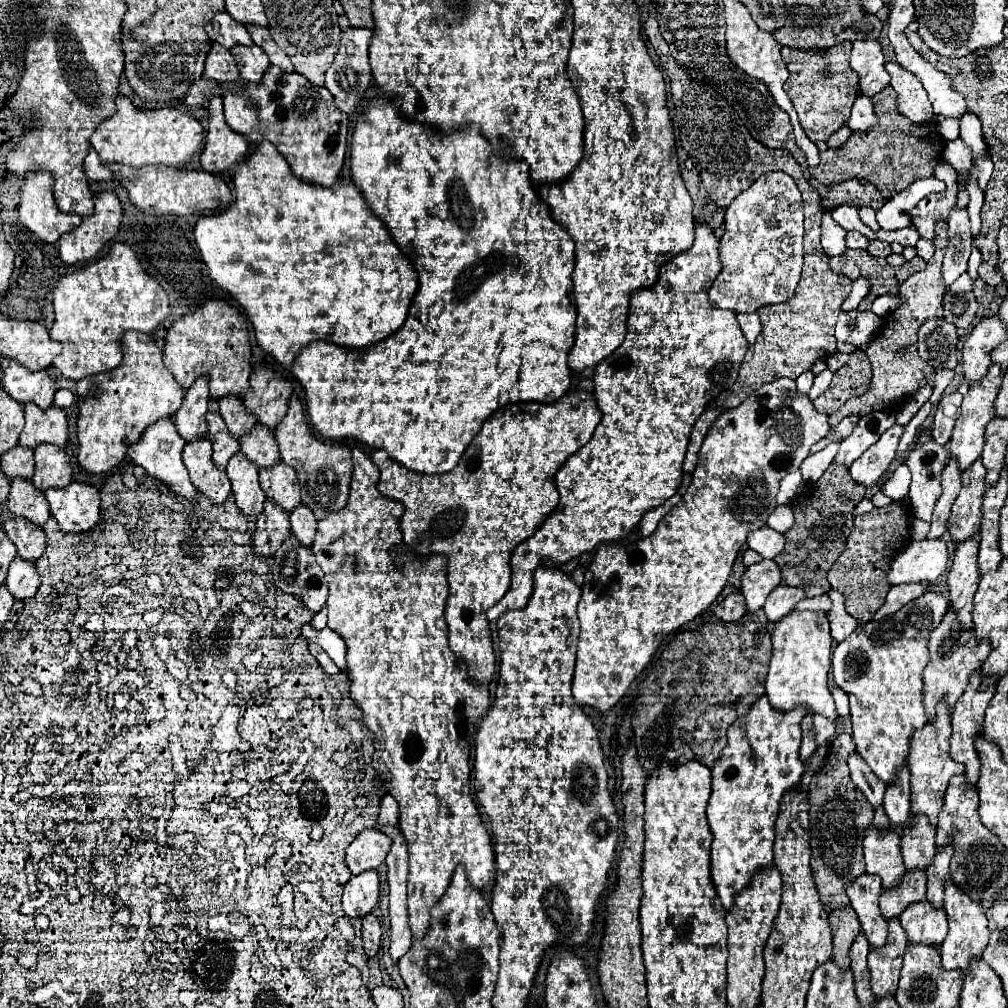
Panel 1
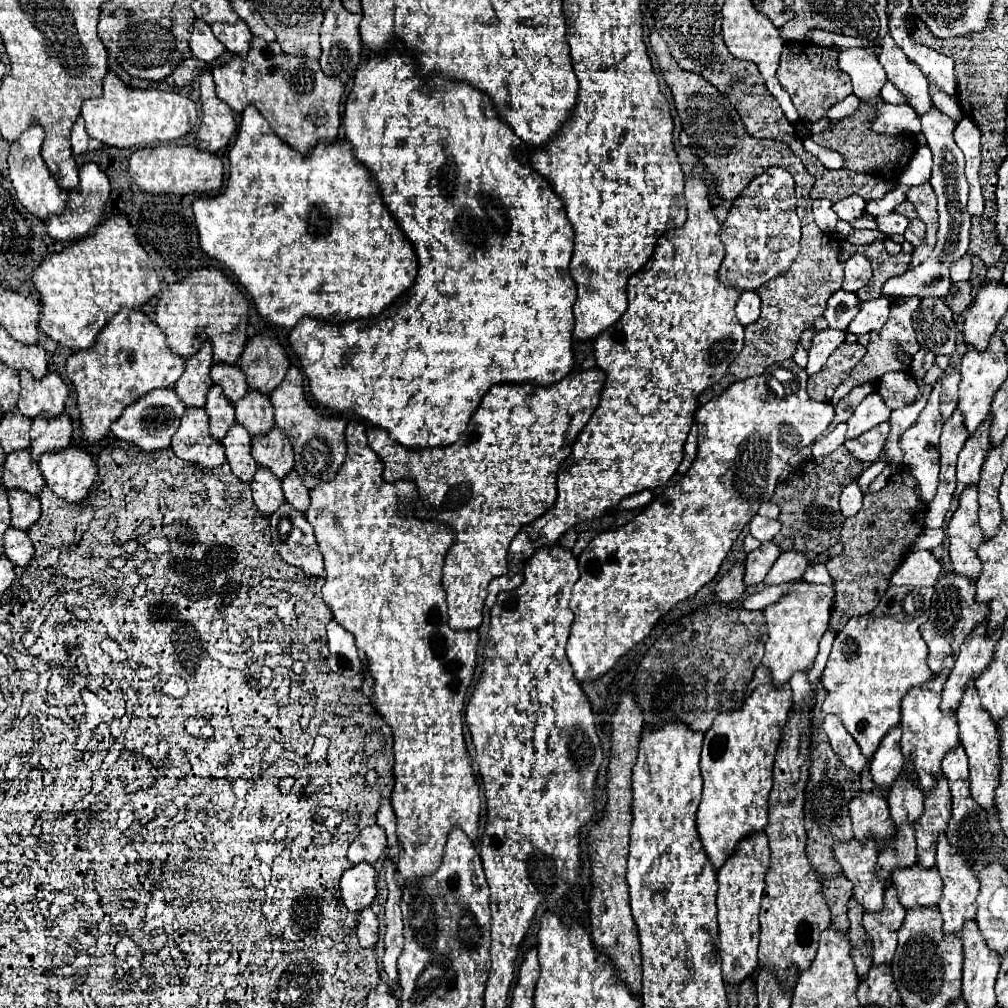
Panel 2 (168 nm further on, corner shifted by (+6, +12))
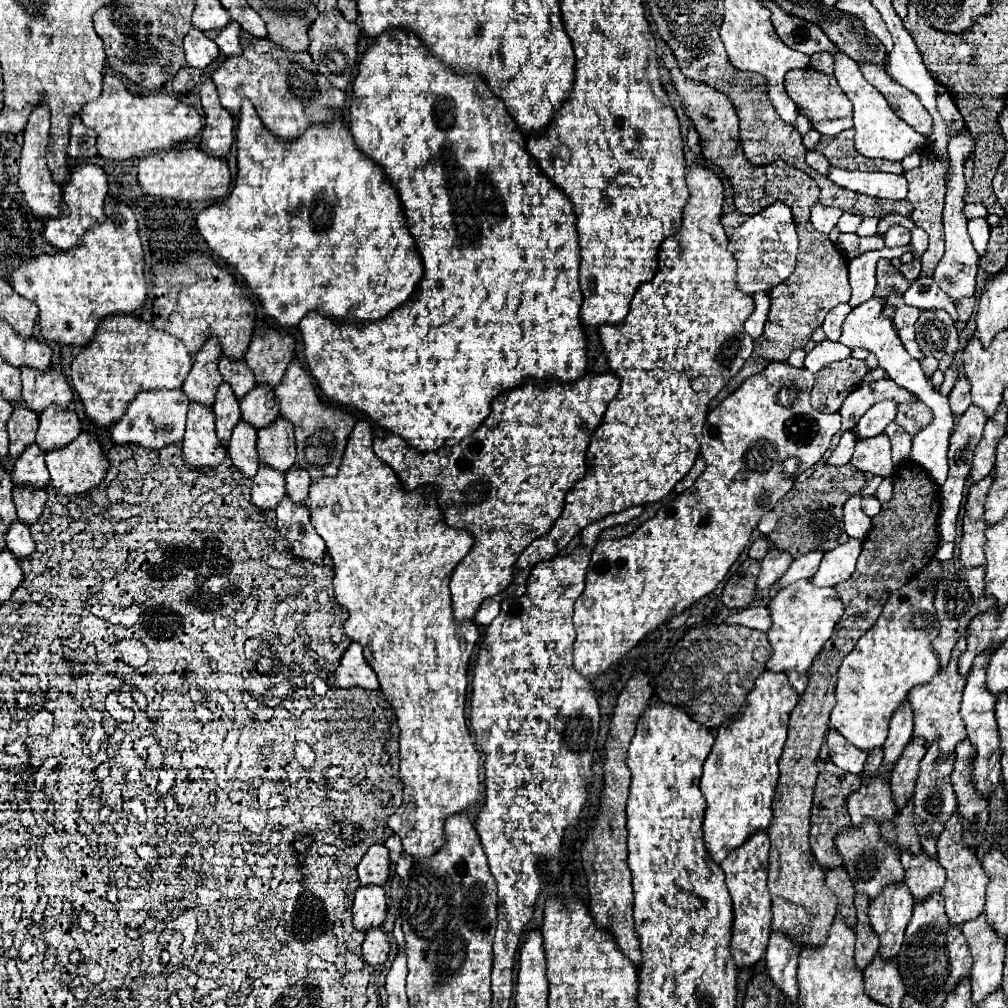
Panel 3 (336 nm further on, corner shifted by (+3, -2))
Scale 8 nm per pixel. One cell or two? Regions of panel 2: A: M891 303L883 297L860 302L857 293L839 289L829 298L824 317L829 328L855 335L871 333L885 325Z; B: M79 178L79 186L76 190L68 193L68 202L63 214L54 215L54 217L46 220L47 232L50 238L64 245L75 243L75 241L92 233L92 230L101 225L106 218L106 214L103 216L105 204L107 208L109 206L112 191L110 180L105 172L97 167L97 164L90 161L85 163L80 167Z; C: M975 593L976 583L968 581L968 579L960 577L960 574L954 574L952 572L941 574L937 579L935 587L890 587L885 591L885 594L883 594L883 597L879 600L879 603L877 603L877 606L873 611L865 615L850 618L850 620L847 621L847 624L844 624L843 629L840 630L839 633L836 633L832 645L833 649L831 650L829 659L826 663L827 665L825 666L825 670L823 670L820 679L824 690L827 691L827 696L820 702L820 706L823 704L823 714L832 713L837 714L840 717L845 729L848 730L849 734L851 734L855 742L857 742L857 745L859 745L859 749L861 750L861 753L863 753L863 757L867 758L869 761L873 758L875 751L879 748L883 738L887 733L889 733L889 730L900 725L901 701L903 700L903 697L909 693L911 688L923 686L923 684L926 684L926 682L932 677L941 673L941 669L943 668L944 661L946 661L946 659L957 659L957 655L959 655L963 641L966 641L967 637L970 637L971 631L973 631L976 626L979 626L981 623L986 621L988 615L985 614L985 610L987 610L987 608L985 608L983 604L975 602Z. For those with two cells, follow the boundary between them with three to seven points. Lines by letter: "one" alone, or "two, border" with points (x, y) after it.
A: two, border (860, 302), (858, 304), (858, 312), (850, 321), (846, 331)
B: one
C: two, border (934, 587), (928, 618), (919, 627), (920, 636), (927, 647), (926, 663), (933, 676)

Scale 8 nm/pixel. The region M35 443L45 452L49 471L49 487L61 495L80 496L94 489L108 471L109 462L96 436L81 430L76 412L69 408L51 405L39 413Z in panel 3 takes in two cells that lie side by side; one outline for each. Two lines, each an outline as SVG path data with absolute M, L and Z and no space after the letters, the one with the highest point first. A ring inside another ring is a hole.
M51 405L39 413L35 443L43 452L63 448L78 437L81 423L76 412L69 408Z
M81 431L70 444L46 452L45 463L49 471L49 487L61 495L80 496L98 486L109 467L105 452L100 447L96 436L90 435L88 431Z

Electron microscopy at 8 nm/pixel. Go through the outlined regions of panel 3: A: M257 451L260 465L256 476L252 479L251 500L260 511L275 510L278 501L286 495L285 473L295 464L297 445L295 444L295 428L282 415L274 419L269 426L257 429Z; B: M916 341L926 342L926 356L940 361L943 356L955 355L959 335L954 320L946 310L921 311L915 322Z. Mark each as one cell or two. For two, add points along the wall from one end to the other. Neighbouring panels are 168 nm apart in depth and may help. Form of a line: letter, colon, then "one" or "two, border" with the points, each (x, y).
A: two, border (260, 463), (263, 461), (284, 473)
B: one

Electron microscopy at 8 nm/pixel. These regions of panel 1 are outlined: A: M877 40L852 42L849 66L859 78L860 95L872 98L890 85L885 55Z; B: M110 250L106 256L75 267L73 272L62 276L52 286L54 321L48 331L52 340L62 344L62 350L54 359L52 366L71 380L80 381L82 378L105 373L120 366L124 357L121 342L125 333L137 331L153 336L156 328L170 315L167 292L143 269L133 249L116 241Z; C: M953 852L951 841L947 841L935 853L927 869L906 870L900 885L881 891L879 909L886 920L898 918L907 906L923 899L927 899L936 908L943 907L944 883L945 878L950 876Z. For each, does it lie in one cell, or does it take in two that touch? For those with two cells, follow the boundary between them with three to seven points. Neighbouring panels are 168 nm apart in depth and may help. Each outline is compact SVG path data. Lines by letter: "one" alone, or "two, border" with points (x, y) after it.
A: one
B: one
C: two, border (924, 871), (925, 885), (926, 898)

